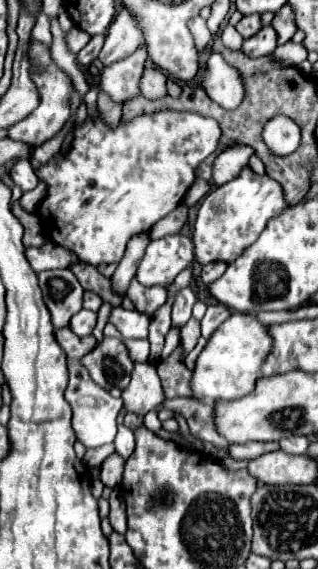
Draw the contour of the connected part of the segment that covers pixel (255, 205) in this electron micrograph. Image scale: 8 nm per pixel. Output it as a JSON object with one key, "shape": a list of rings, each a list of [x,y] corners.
{"shape":[[[244,166],[242,172],[240,172],[234,180],[230,180],[230,182],[226,182],[226,184],[214,188],[212,192],[208,192],[208,194],[204,196],[204,202],[200,204],[198,218],[196,218],[196,224],[194,224],[194,234],[192,234],[192,240],[194,240],[193,262],[185,270],[182,270],[171,284],[172,286],[170,286],[170,290],[168,290],[168,302],[166,302],[158,312],[152,314],[150,336],[148,336],[148,340],[150,340],[150,344],[152,344],[148,362],[150,362],[152,366],[156,366],[160,354],[162,354],[162,348],[164,348],[164,336],[166,336],[166,332],[170,330],[170,306],[172,306],[172,302],[174,302],[174,290],[182,290],[182,286],[190,286],[194,265],[202,264],[202,266],[204,266],[204,264],[208,264],[208,262],[226,262],[226,264],[228,264],[228,262],[234,262],[234,258],[238,258],[238,254],[242,254],[242,250],[246,250],[246,246],[250,246],[250,244],[258,238],[258,234],[264,230],[266,222],[268,222],[272,216],[282,214],[282,210],[286,210],[286,206],[288,206],[288,202],[284,200],[284,190],[282,190],[282,186],[280,186],[278,182],[274,182],[268,174],[262,174],[262,176],[260,176],[260,174],[252,172],[250,166]]]}

